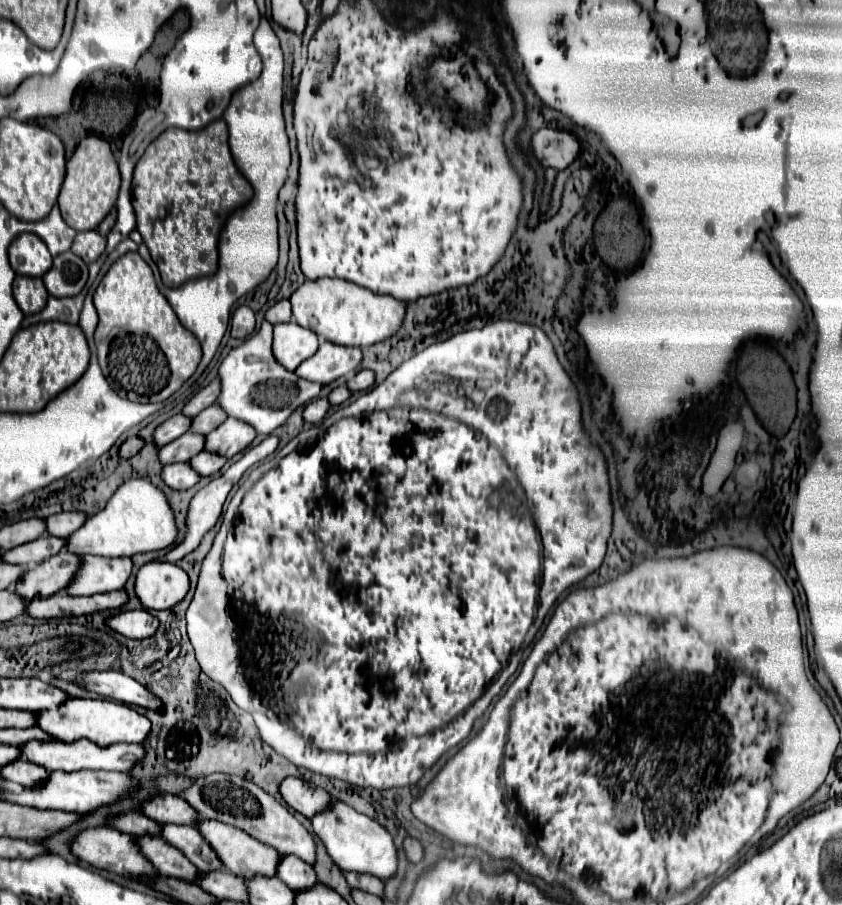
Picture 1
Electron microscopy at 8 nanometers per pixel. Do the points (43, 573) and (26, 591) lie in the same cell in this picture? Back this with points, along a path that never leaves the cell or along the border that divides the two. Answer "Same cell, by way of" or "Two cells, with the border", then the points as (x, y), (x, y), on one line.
Same cell, by way of (32, 580)

